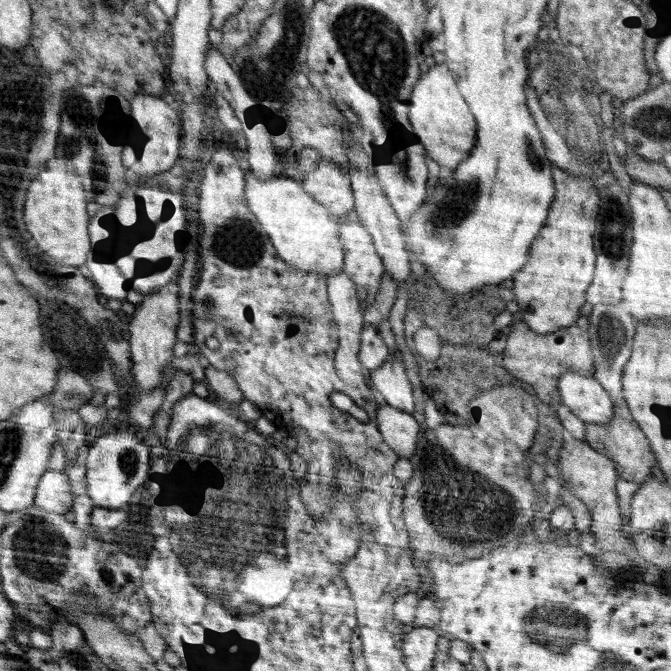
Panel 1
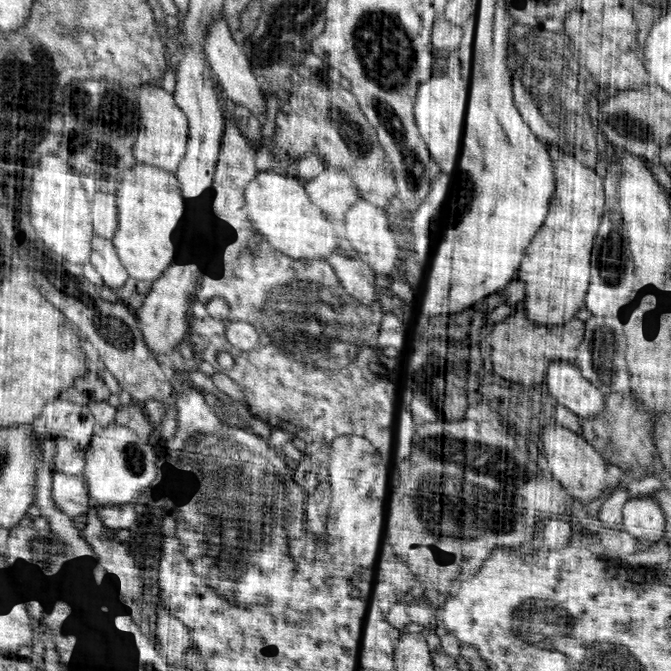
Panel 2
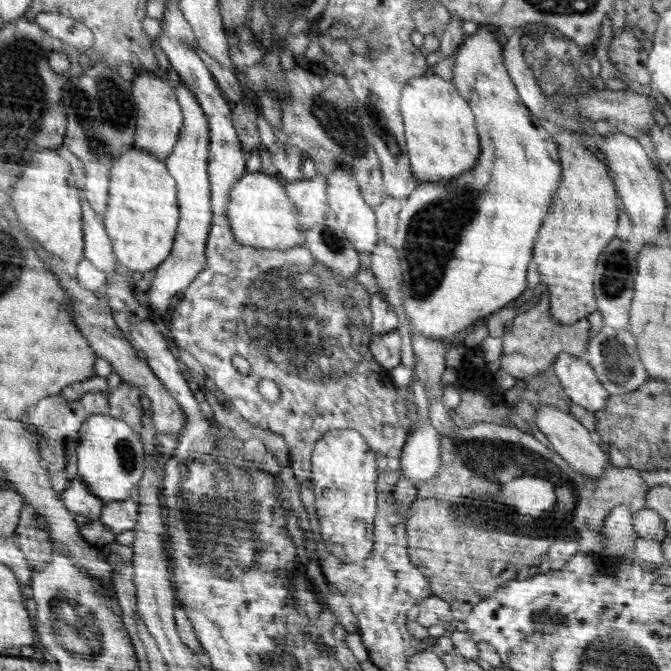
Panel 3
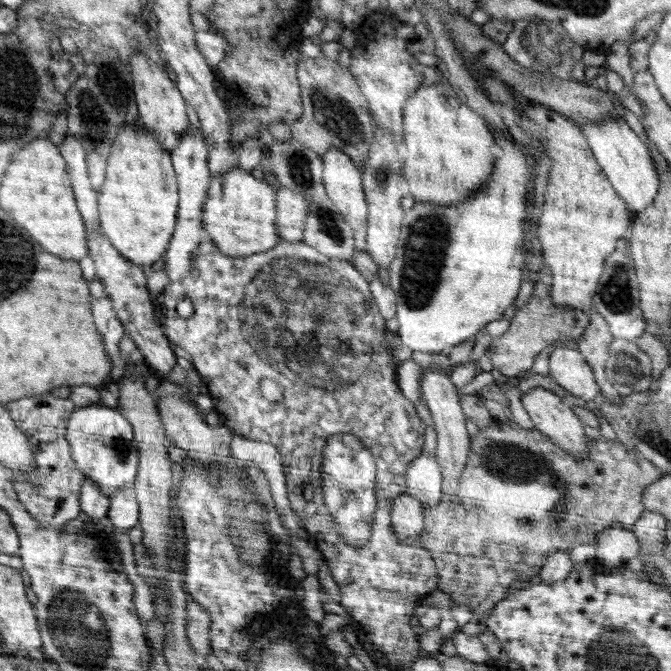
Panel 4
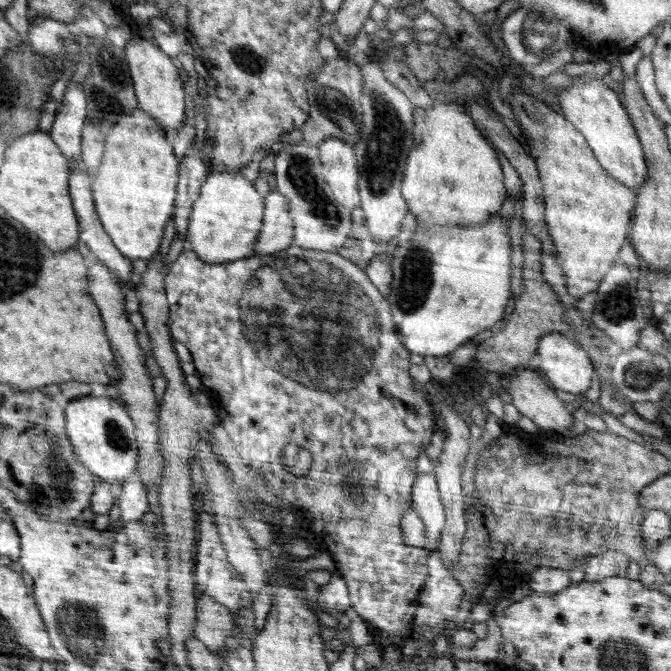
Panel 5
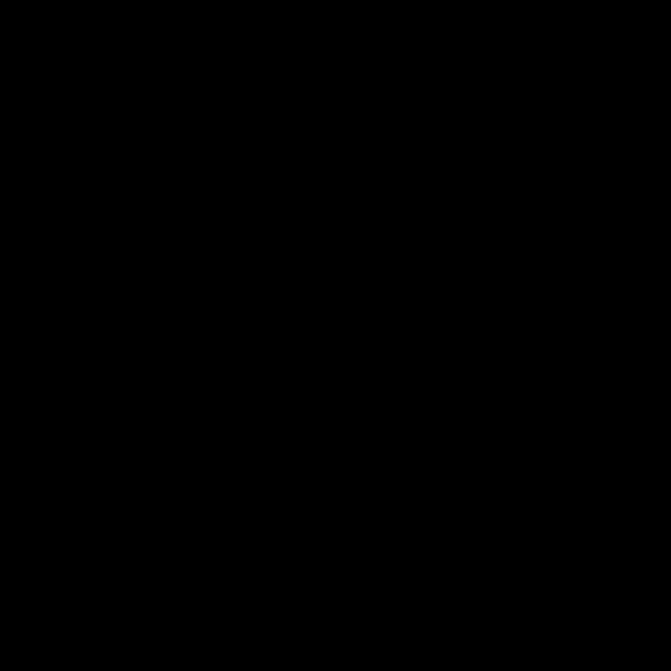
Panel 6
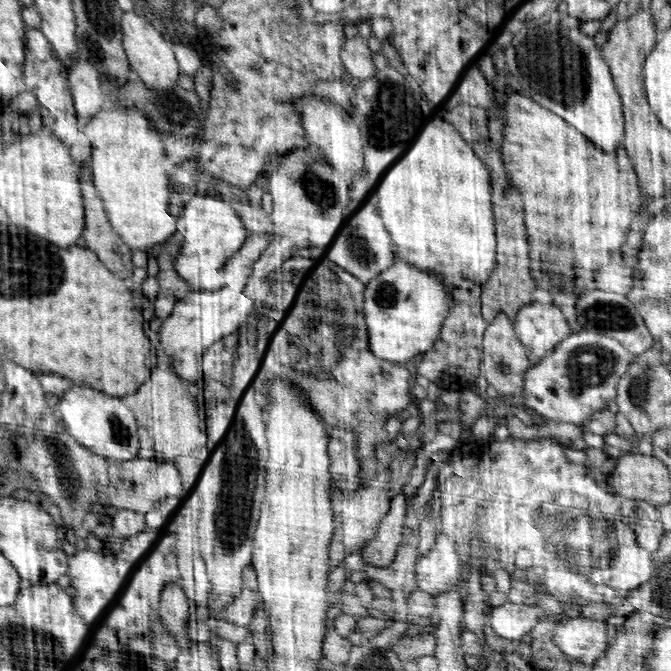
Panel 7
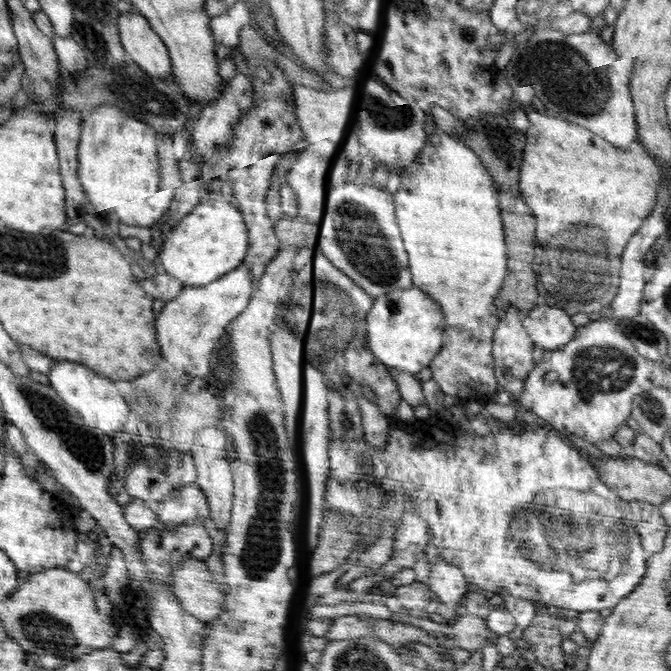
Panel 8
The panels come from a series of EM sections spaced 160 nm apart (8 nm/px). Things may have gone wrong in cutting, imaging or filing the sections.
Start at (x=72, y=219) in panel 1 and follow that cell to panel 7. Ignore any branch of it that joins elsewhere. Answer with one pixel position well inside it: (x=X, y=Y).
(x=37, y=186)

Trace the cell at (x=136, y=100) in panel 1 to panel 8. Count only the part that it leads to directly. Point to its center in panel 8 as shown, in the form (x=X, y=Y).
(x=141, y=42)

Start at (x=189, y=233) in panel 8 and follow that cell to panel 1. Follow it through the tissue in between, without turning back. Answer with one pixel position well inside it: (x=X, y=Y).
(x=305, y=235)

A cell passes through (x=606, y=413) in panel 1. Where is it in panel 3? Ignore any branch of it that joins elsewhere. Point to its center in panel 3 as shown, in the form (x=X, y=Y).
(x=576, y=375)

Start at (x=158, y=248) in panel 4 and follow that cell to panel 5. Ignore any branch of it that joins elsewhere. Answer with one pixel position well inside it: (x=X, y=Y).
(x=134, y=189)

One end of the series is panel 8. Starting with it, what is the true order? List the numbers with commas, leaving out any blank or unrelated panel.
8, 7, 5, 4, 3, 2, 1

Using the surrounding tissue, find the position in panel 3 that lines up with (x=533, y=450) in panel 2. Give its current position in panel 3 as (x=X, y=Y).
(x=544, y=452)

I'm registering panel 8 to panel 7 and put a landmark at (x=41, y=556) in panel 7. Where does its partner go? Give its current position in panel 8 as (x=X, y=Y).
(x=38, y=541)

